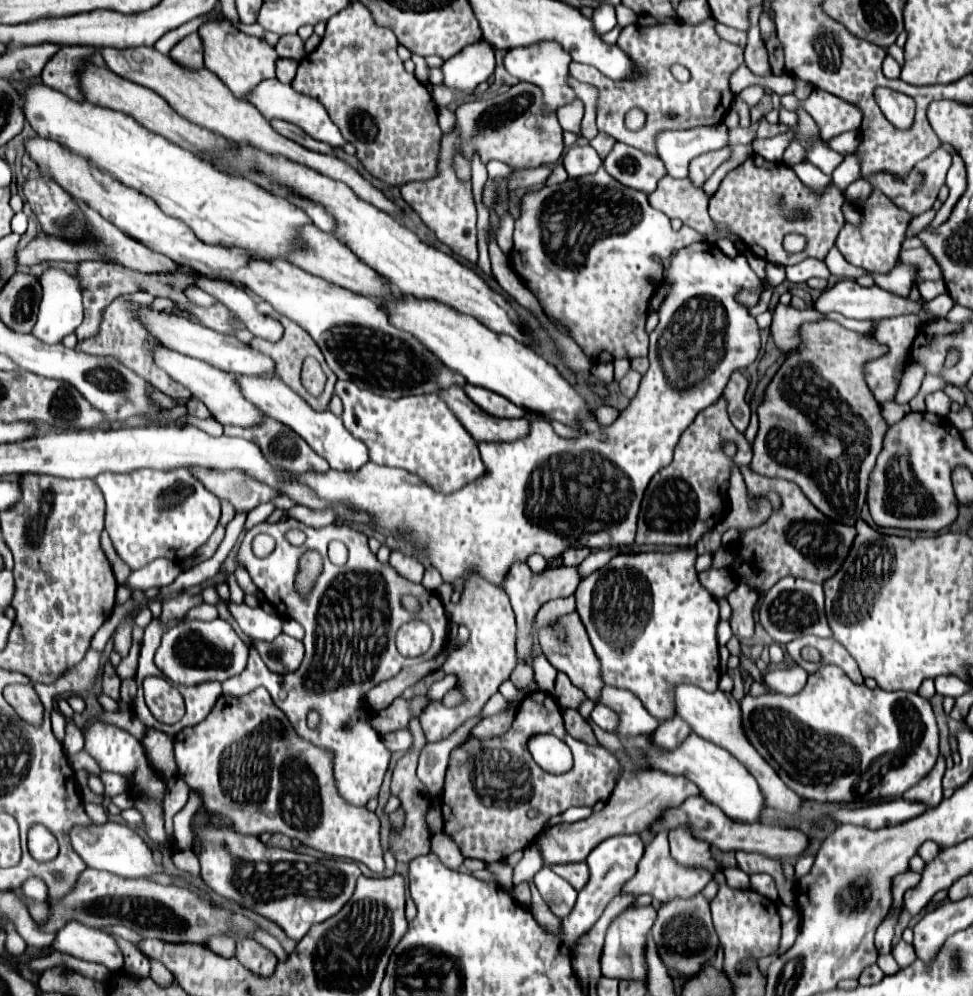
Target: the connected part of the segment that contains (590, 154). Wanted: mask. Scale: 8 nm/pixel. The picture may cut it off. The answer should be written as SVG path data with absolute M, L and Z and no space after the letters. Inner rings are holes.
M576 144L564 154L564 168L570 178L594 174L602 166L602 158L590 144Z

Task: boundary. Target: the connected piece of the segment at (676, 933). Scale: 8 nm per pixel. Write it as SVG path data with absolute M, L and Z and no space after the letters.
M702 892L690 898L674 898L670 902L664 902L658 910L658 918L650 930L650 936L658 946L658 954L662 962L684 976L698 974L706 962L716 958L718 936L714 932L710 918L710 902Z

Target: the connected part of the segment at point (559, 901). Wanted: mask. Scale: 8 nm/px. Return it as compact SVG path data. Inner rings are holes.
M542 868L534 876L534 884L544 898L544 902L550 906L552 914L558 918L566 918L574 904L576 904L576 890L558 874L554 874L550 868Z

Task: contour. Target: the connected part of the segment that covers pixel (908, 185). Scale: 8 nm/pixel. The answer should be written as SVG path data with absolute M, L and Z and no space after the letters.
M940 148L930 154L930 158L924 158L910 178L902 178L902 182L894 182L894 178L874 178L872 186L892 198L898 208L916 218L932 208L950 166L952 156Z

